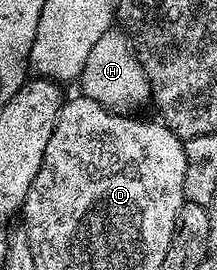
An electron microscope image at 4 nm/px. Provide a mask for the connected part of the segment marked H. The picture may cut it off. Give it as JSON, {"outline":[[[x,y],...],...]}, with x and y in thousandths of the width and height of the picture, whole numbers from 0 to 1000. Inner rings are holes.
{"outline":[[[539,96],[456,133],[452,159],[419,178],[364,293],[369,319],[387,359],[516,407],[608,407],[622,393],[677,385],[700,359],[687,300],[608,159],[576,115]]]}

